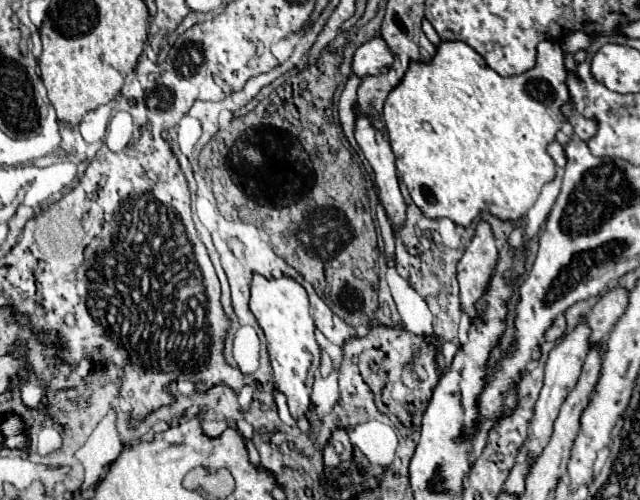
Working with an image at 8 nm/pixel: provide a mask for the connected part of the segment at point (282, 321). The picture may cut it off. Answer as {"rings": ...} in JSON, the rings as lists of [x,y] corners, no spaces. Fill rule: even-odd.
{"rings":[[[254,275],[252,279],[252,297],[250,297],[250,311],[258,319],[266,339],[268,339],[268,353],[274,369],[274,381],[280,389],[280,393],[286,395],[290,415],[300,421],[306,411],[310,409],[310,391],[306,385],[308,371],[312,367],[312,361],[320,357],[320,347],[316,343],[316,325],[310,315],[308,295],[302,285],[298,285],[290,277],[280,279],[262,279],[260,275]]]}

